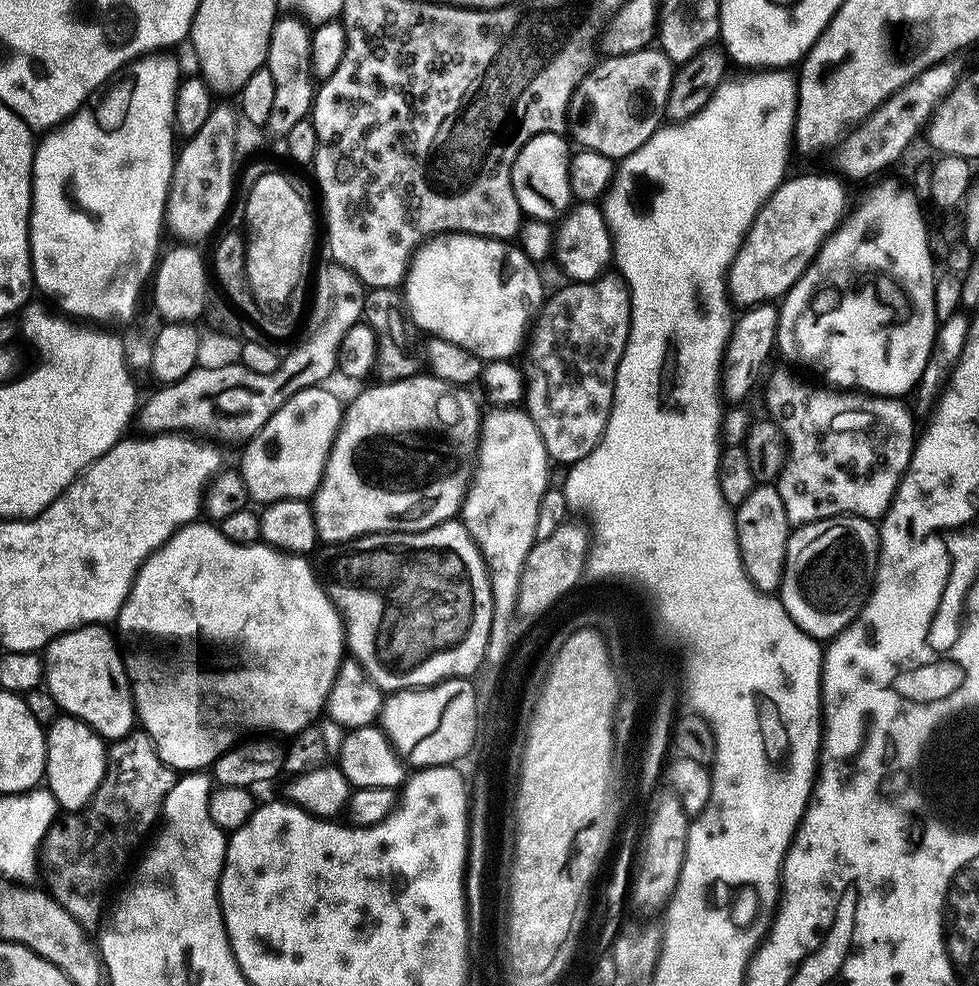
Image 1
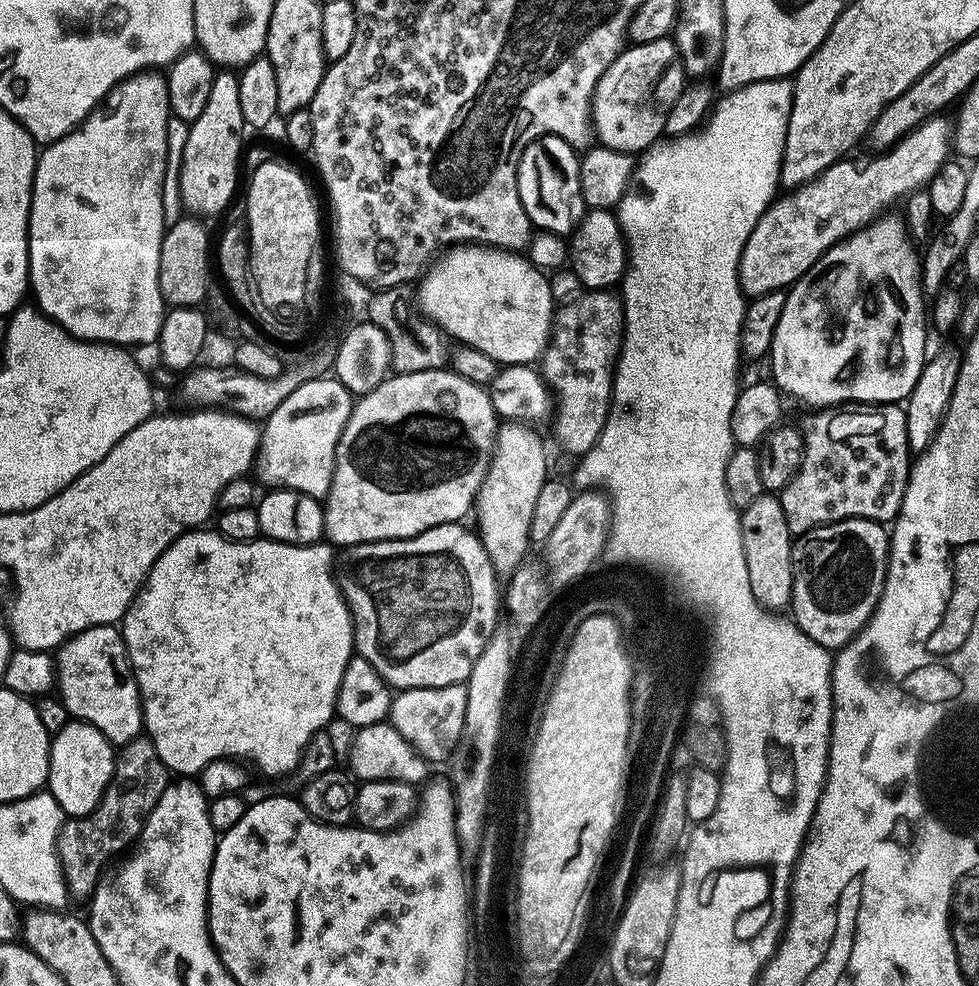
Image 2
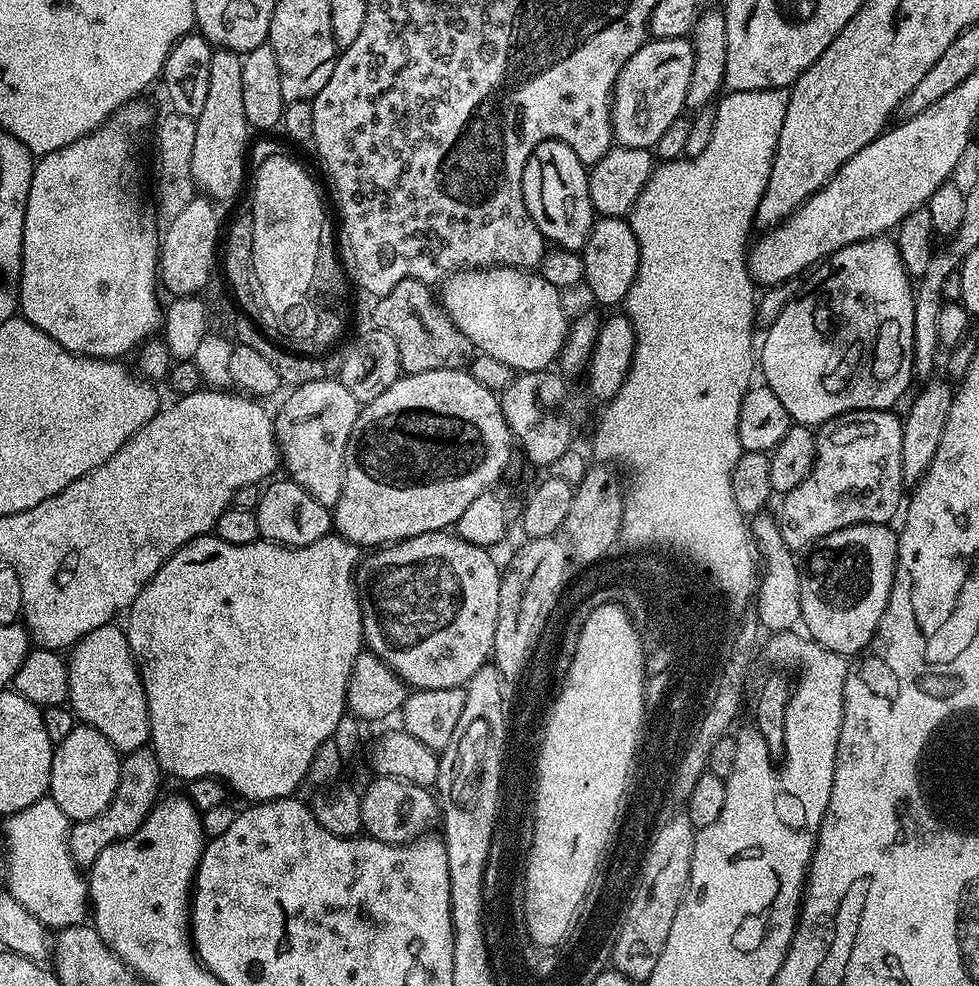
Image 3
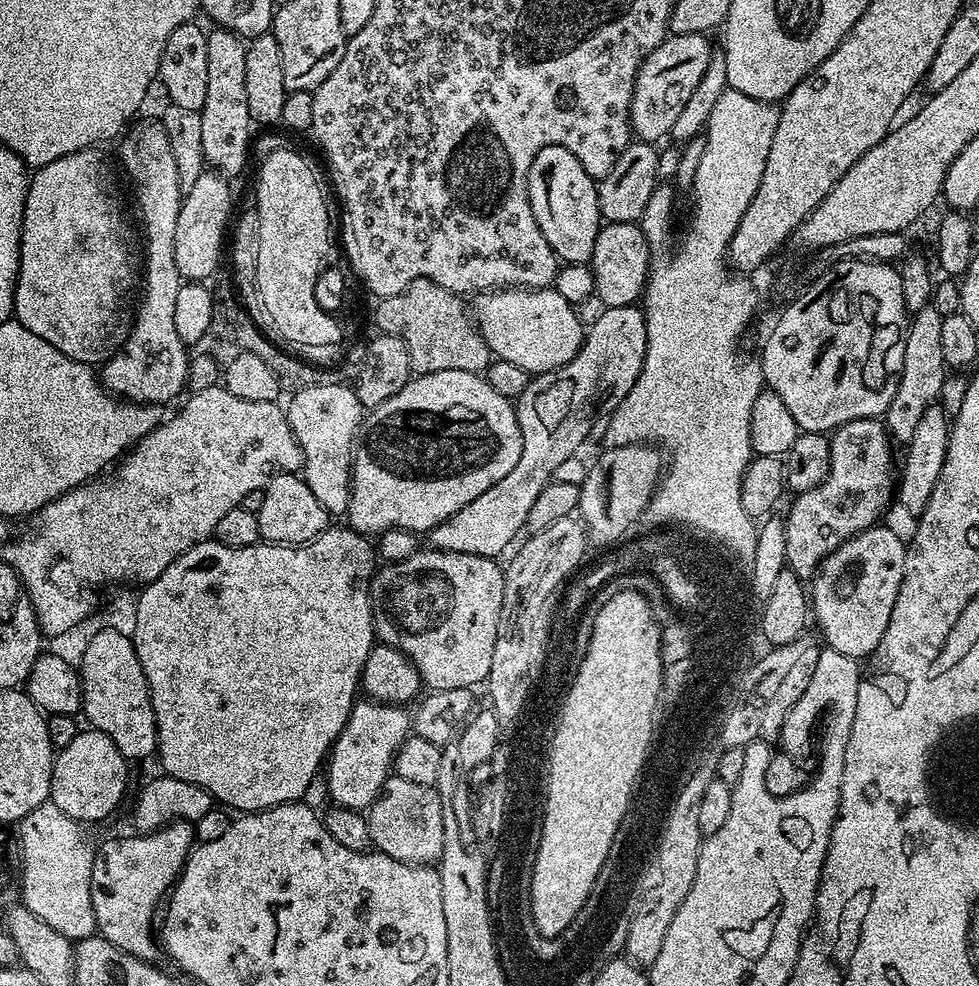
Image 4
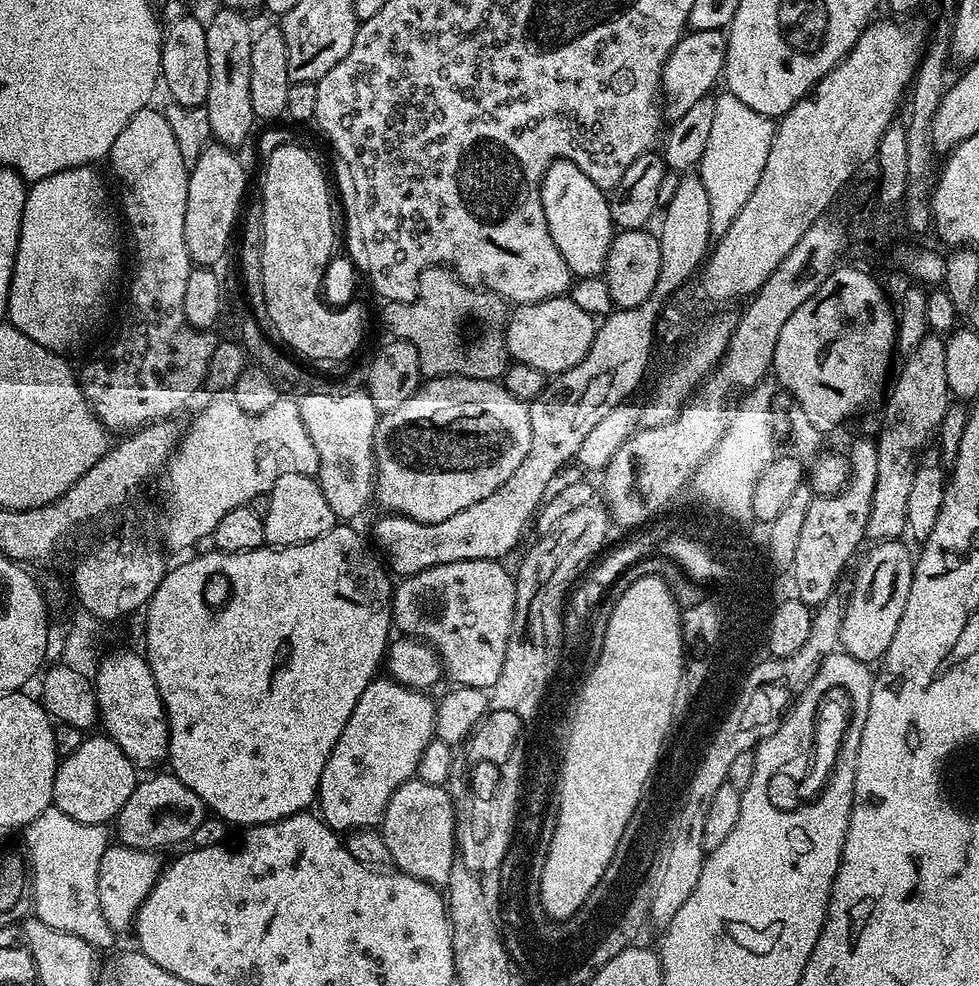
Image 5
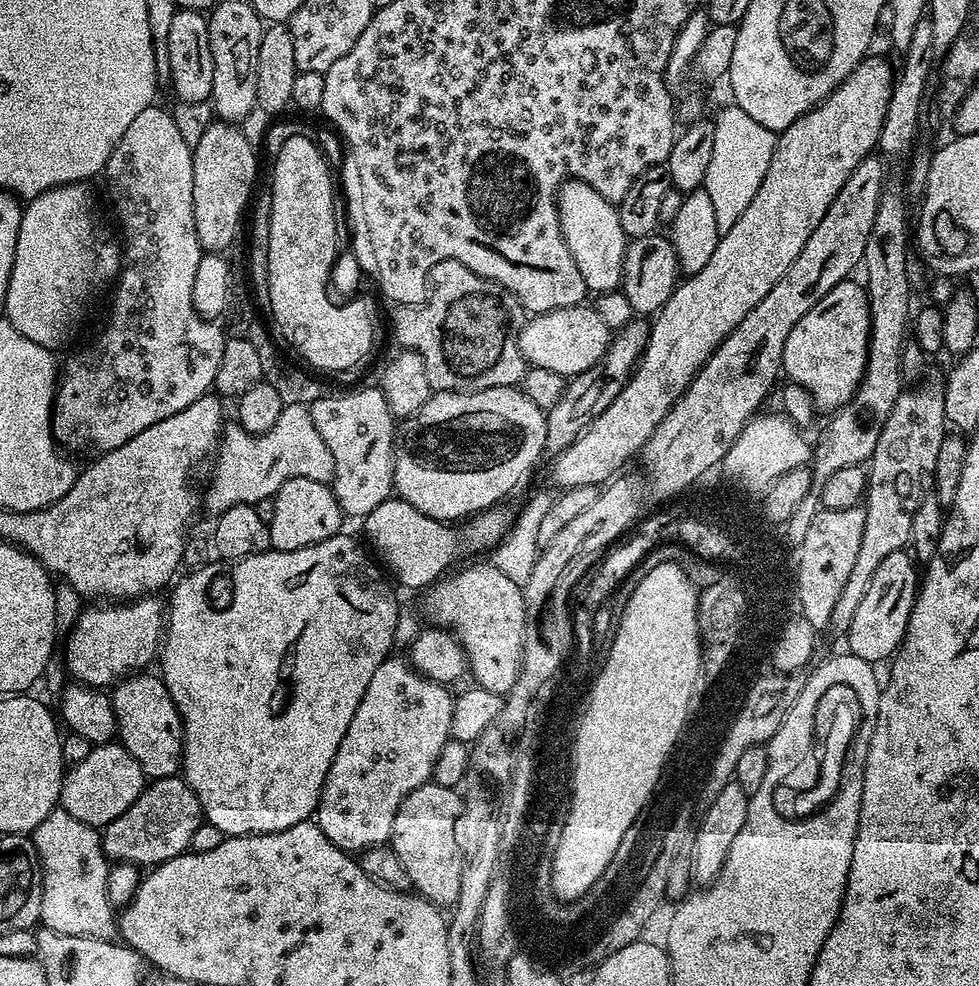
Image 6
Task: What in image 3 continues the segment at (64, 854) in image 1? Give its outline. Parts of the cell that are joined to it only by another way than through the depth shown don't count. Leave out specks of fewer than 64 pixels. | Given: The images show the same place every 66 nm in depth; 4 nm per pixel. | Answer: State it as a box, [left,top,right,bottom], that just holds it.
[68,747,162,869]

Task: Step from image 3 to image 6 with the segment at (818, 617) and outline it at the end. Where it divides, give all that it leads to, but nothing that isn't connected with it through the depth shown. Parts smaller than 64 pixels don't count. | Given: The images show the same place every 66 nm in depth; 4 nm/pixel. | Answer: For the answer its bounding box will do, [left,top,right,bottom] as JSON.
[846,550,918,662]

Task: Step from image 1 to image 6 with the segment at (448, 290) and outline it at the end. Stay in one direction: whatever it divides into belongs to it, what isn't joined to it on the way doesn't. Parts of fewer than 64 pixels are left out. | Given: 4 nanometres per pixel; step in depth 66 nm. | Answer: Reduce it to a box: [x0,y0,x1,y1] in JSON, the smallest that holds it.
[520,304,610,378]

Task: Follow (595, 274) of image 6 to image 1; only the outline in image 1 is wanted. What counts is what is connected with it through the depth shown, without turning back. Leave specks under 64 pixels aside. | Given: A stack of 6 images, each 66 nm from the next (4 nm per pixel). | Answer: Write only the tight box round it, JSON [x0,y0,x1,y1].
[512,132,574,222]

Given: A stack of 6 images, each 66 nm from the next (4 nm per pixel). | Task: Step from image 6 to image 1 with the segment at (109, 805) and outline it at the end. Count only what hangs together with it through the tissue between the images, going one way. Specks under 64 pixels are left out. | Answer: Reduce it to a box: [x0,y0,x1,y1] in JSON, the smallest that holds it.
[44,714,108,813]

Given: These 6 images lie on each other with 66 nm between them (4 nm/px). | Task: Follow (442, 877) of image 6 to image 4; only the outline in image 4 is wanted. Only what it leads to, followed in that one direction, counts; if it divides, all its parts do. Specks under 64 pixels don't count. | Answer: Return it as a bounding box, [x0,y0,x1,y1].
[366,774,444,865]

